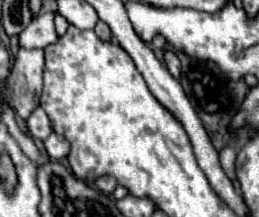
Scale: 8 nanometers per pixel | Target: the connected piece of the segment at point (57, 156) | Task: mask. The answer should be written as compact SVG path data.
M52 133L52 135L44 141L44 147L46 147L46 151L48 151L48 155L50 155L52 161L64 159L64 157L68 155L68 151L70 151L70 143L68 143L62 135L58 135L58 133Z

